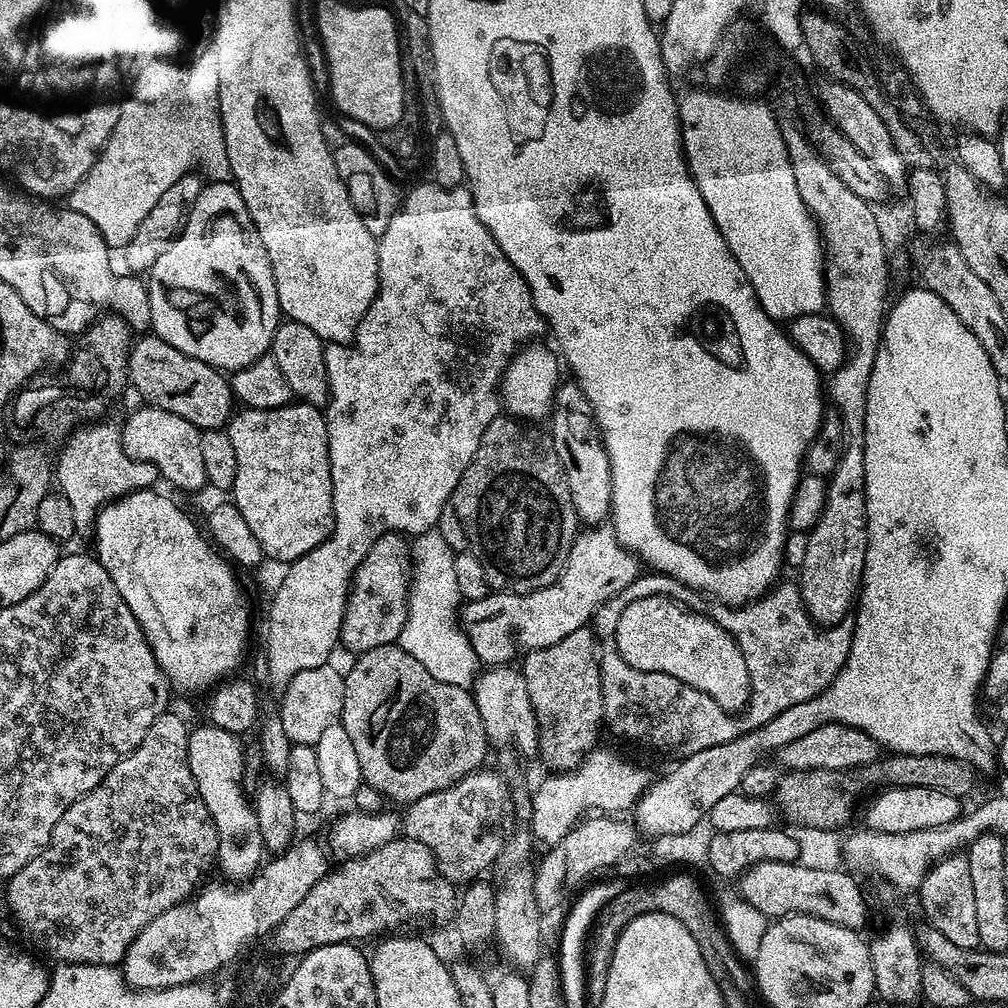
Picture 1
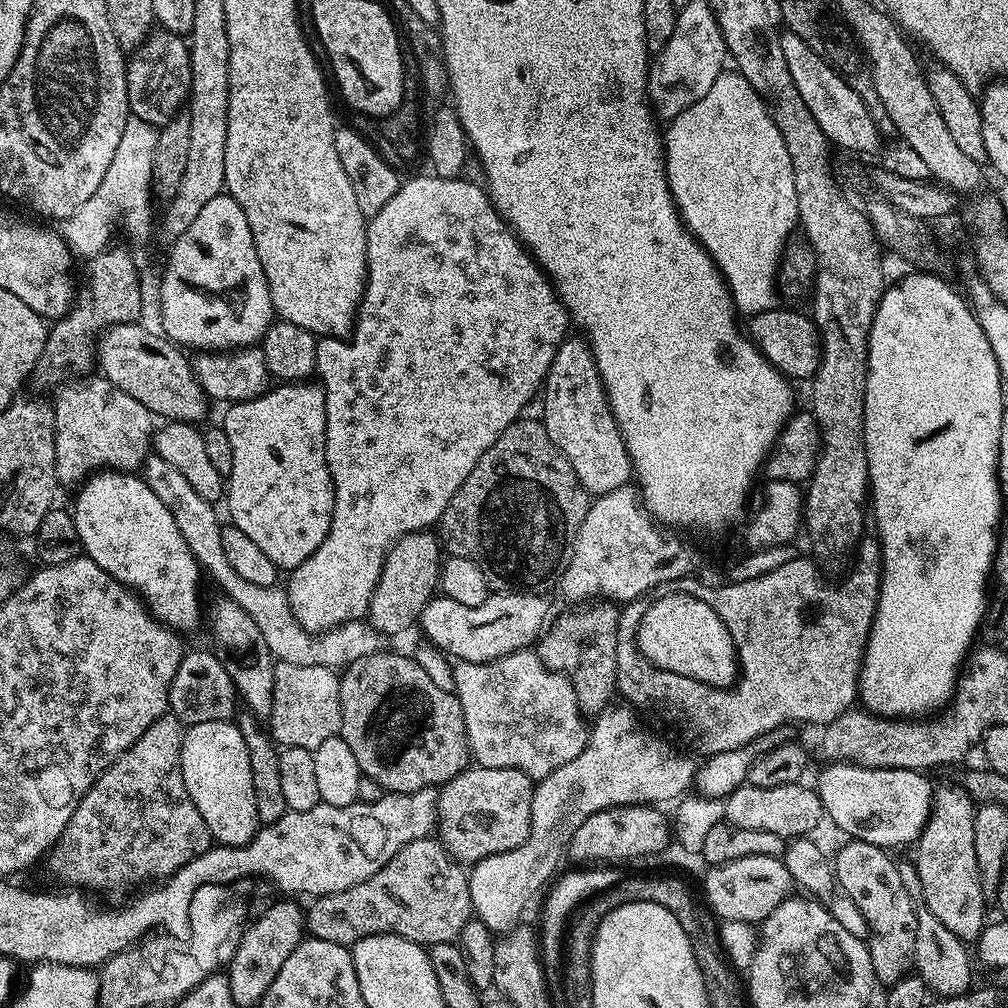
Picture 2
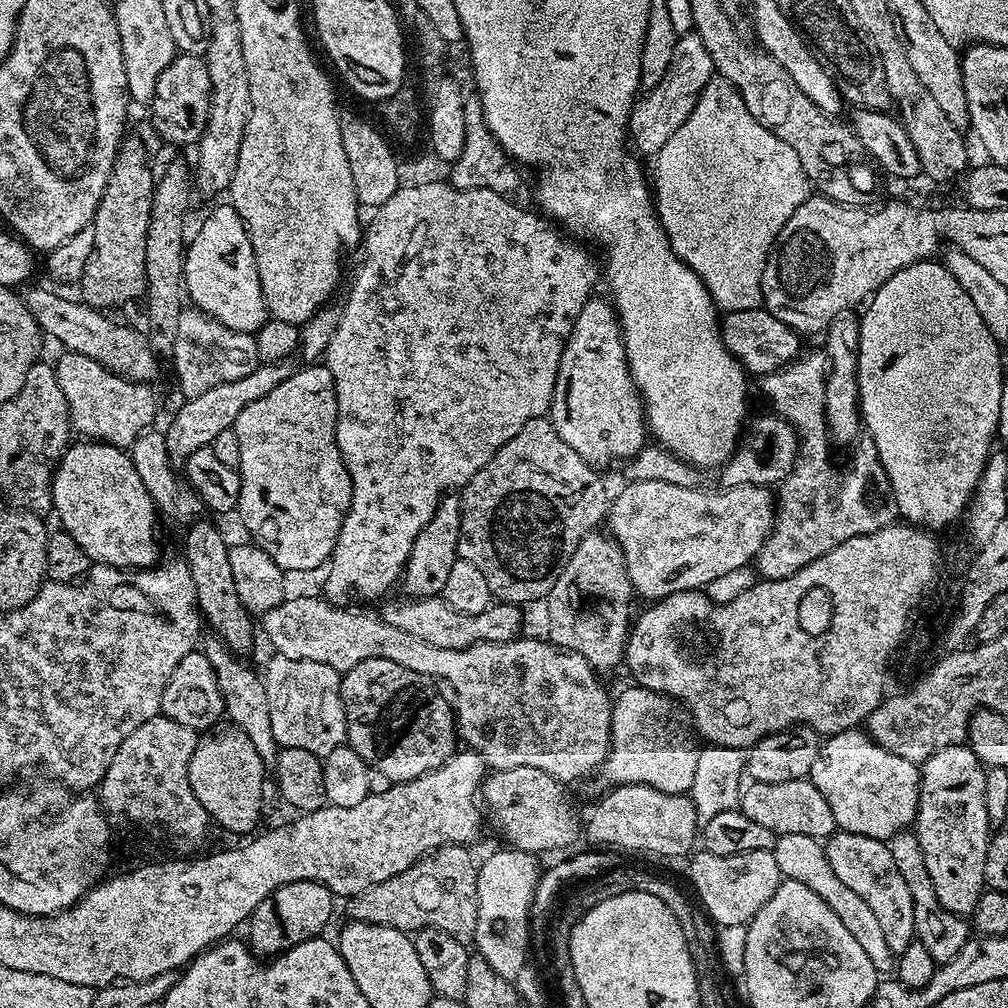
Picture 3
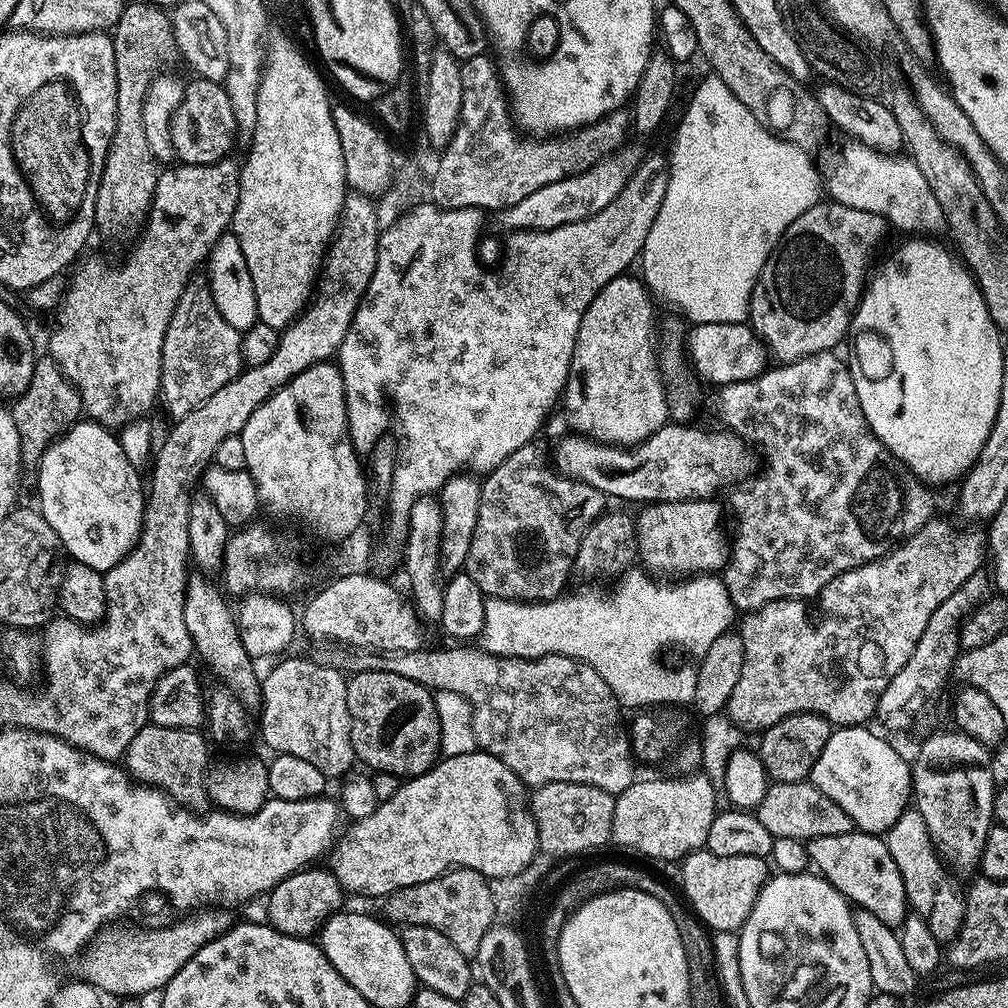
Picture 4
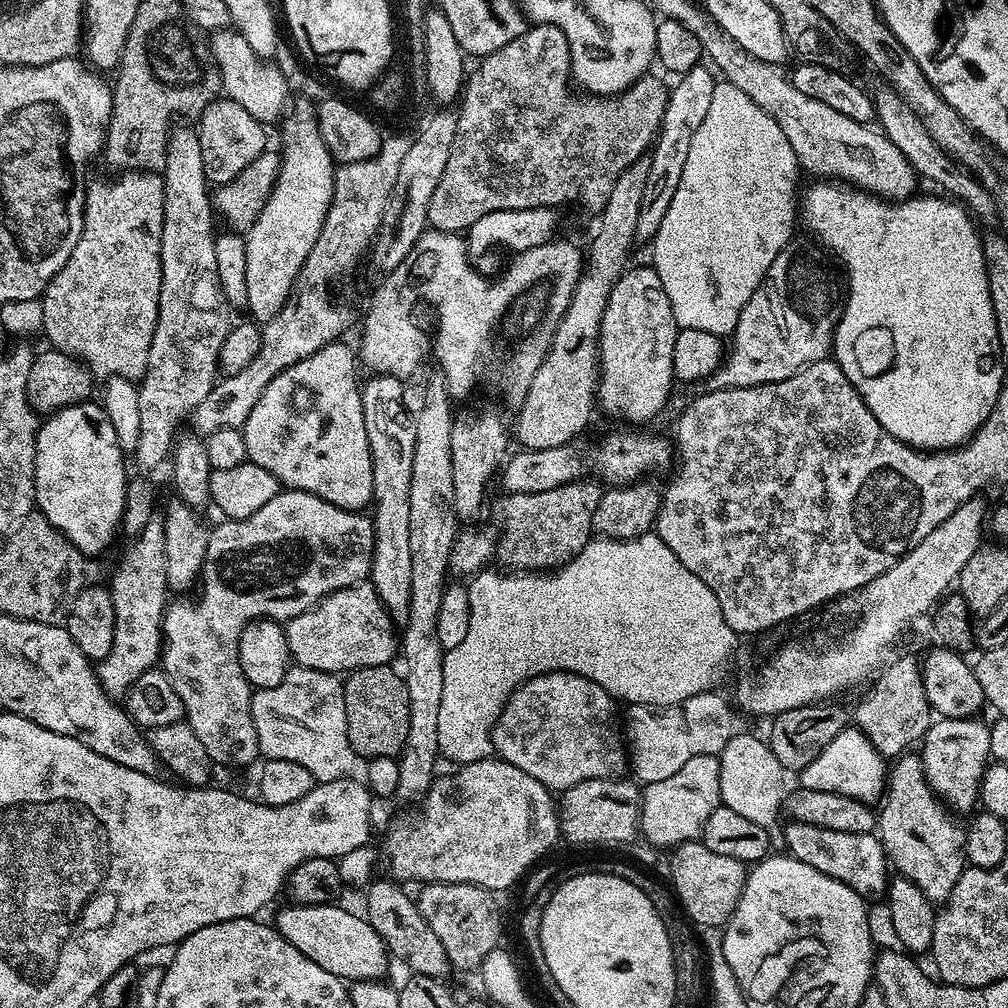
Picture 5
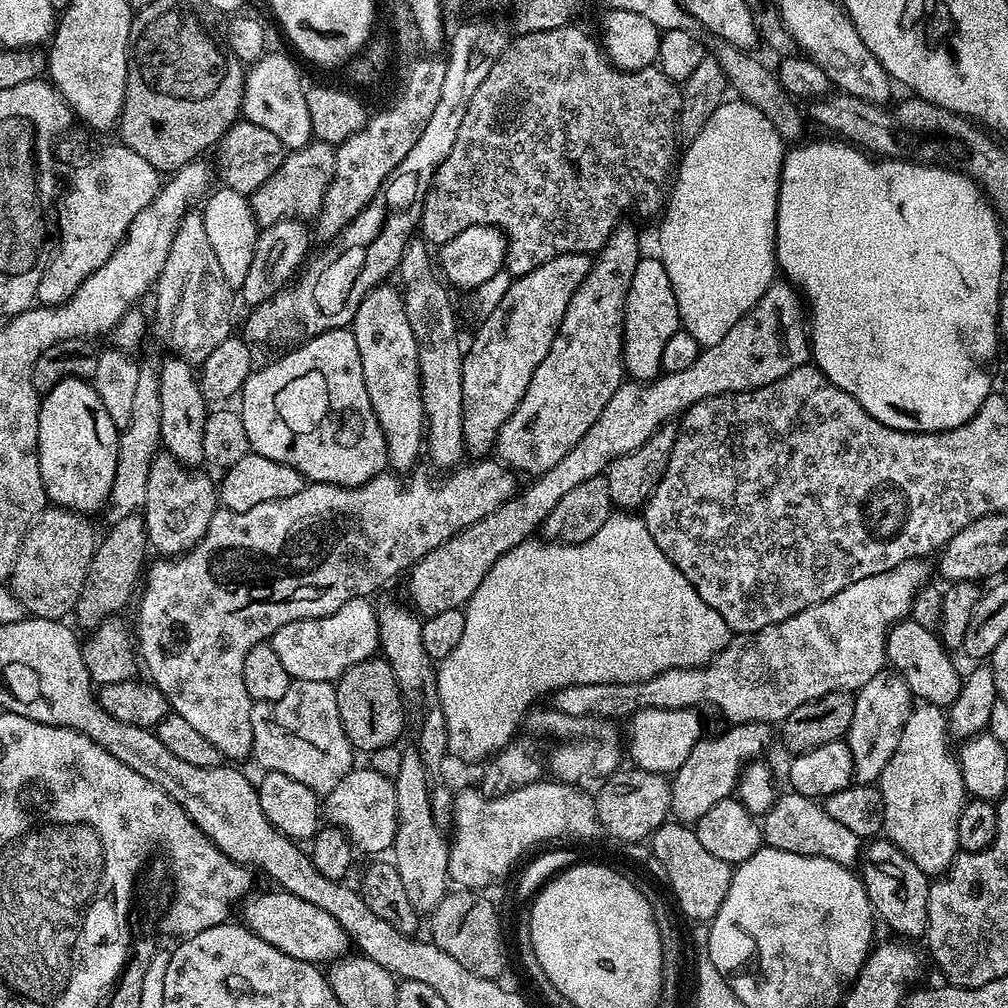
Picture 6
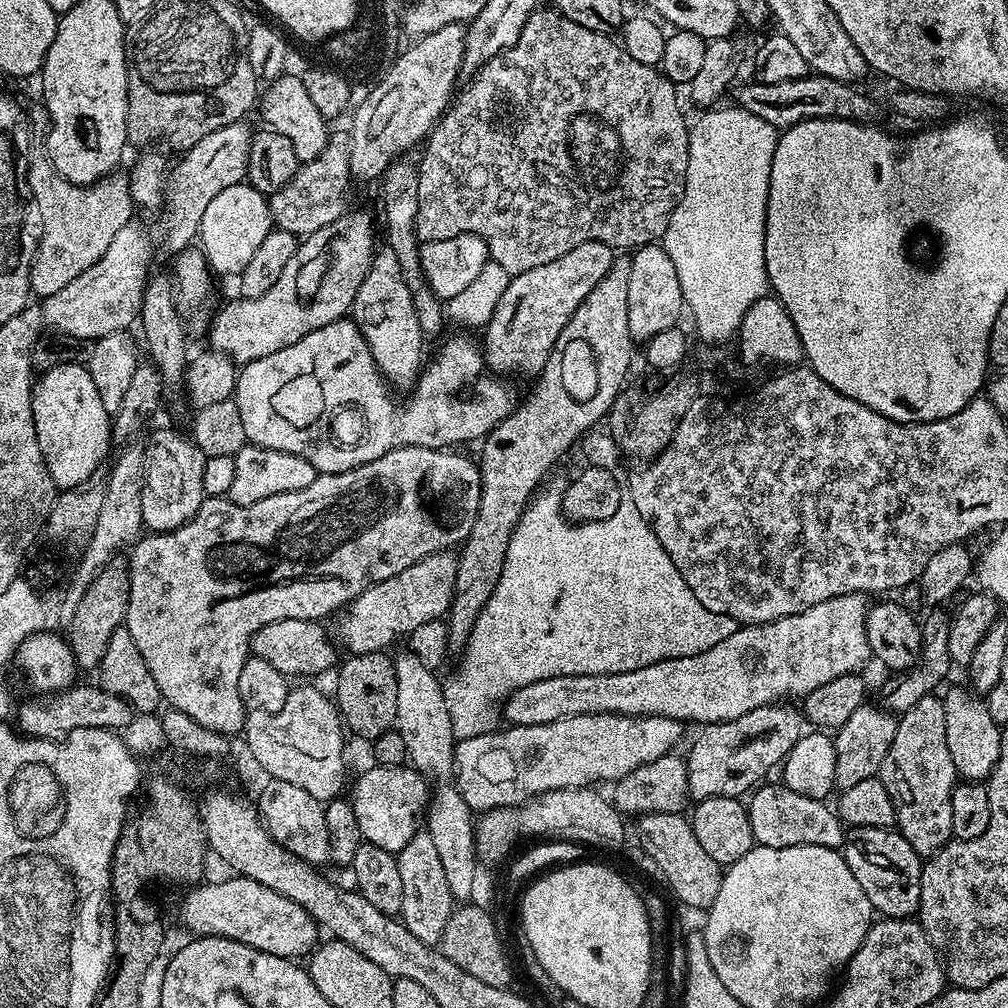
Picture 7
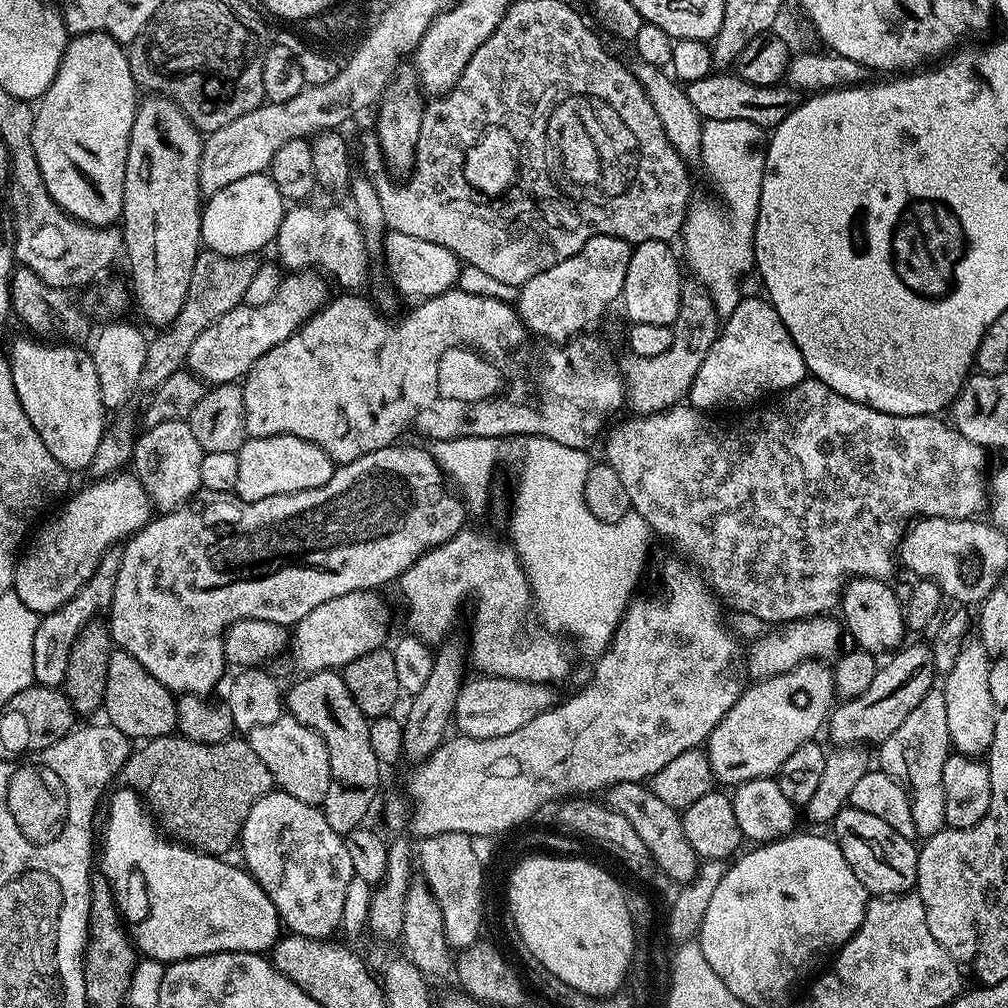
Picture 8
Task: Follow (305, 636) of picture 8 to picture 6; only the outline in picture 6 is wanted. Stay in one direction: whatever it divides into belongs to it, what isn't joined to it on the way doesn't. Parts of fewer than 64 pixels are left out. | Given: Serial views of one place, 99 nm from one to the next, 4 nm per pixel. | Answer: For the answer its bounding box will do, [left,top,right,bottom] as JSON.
[407,282,810,618]

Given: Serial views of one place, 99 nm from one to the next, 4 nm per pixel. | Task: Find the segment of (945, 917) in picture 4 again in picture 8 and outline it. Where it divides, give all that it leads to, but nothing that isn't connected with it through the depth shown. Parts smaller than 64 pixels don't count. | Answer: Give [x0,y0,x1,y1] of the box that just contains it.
[878,690,950,838]

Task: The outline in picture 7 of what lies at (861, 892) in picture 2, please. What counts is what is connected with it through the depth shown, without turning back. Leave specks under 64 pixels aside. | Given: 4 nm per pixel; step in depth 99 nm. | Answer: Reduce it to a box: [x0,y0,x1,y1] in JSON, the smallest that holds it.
[747,782,846,850]

